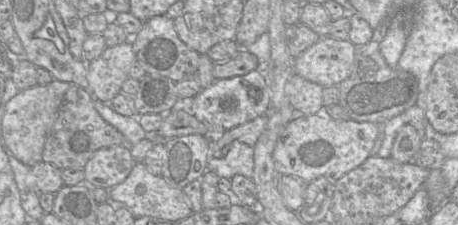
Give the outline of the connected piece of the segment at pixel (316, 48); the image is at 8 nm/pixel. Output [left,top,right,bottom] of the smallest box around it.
[293,37,355,88]

